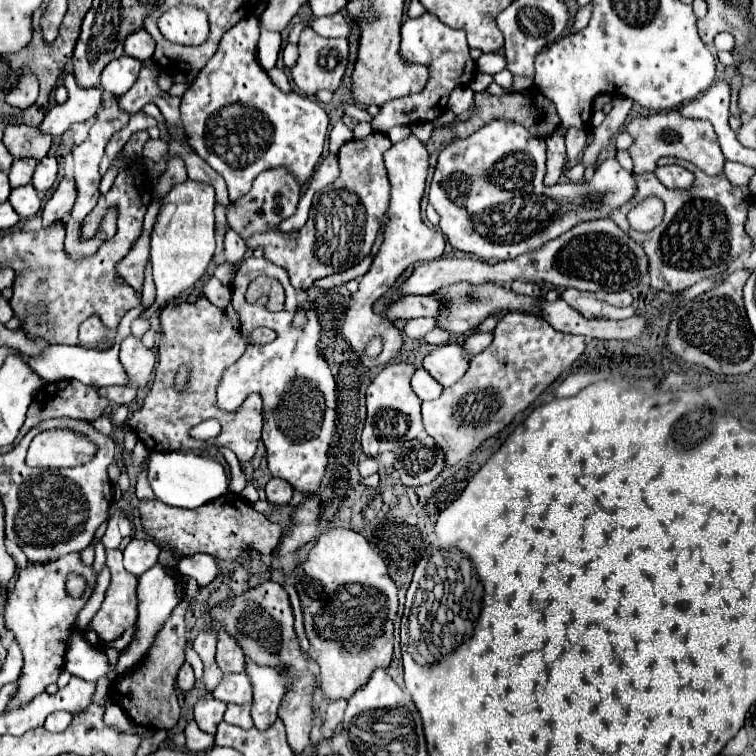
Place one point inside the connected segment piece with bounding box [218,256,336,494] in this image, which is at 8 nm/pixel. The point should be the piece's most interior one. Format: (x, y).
(298, 389)

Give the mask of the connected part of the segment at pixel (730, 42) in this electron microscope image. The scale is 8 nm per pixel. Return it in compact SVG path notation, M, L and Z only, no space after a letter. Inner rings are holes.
M727 32L719 33L714 39L714 45L718 52L731 51L734 47L734 38Z

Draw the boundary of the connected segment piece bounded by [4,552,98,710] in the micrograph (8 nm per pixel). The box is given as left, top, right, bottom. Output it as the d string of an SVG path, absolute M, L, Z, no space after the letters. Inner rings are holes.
M72 552L68 556L60 556L60 560L44 562L44 564L32 564L28 562L18 572L18 582L12 588L12 592L6 596L4 604L4 624L8 630L14 632L14 638L24 654L24 666L22 674L18 678L16 694L12 696L6 710L14 710L20 706L26 706L46 690L48 684L54 684L60 674L64 672L64 652L68 648L68 640L76 622L78 612L88 602L92 590L96 588L98 574L92 570L92 566L84 564L78 552ZM68 572L80 572L88 580L88 590L80 598L72 598L66 594L66 574Z

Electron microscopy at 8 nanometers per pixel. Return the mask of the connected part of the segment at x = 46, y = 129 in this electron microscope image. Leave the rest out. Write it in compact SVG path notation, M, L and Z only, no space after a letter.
M68 72L64 76L64 86L68 88L68 100L64 104L56 104L42 120L40 132L50 136L62 136L74 122L84 122L96 114L100 106L100 88L80 88L74 76Z

